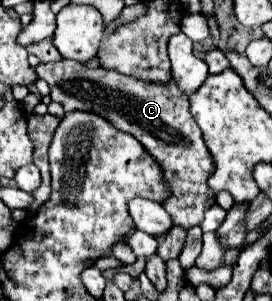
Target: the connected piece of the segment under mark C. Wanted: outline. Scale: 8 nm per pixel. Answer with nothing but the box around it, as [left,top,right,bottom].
[35,60,215,230]

